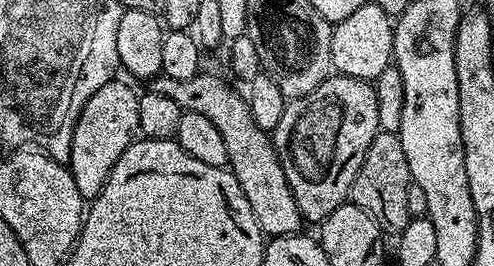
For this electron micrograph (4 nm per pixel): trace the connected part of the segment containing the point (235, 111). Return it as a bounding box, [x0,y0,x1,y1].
[149,70,304,237]

